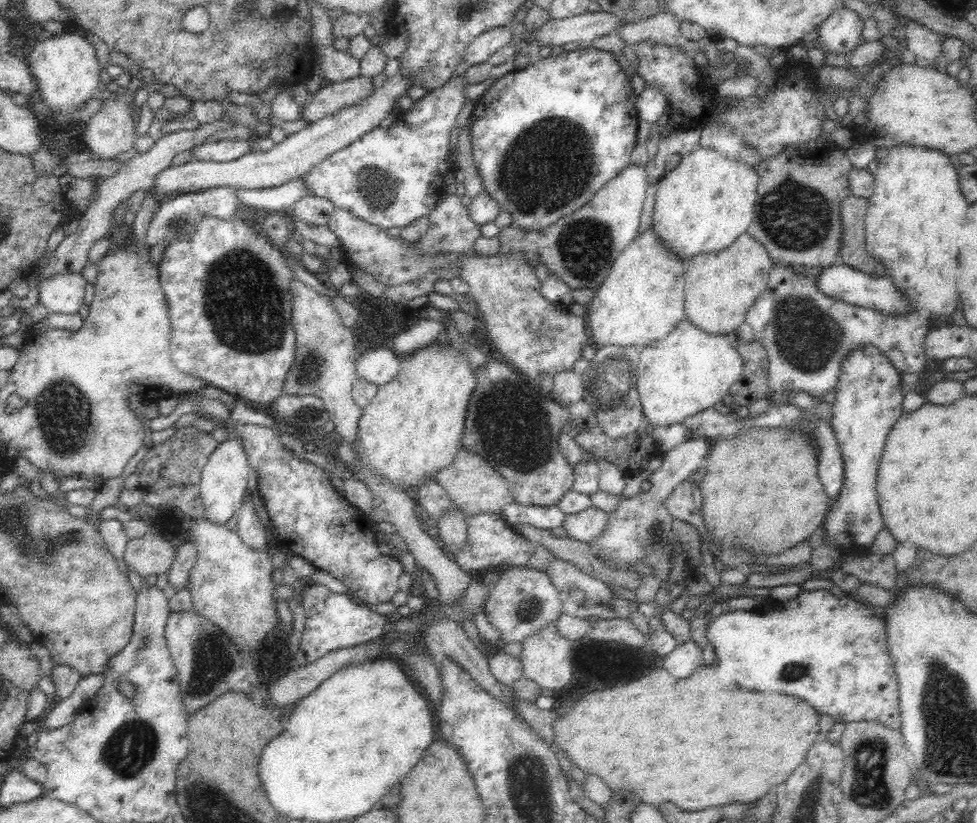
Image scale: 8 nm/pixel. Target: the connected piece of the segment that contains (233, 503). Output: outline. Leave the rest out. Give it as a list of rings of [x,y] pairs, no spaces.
[[[231,434],[212,450],[208,462],[203,466],[199,489],[204,505],[204,516],[206,520],[225,524],[235,514],[242,503],[248,498],[247,484],[250,472],[247,454],[241,438]]]

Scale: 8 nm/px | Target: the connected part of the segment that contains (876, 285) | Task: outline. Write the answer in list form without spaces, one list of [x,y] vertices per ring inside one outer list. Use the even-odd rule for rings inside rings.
[[[837,262],[826,269],[816,277],[819,294],[824,294],[829,298],[836,298],[851,305],[881,310],[884,315],[902,315],[904,312],[912,312],[912,307],[904,301],[903,297],[894,287],[894,282],[888,276],[872,277],[864,272],[859,272],[846,265],[840,265]]]

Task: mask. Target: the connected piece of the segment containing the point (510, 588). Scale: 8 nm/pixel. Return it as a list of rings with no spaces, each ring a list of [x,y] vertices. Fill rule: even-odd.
[[[526,566],[505,571],[482,606],[486,619],[494,629],[500,631],[500,640],[506,644],[522,643],[535,632],[556,623],[562,609],[558,589],[552,584],[549,575]]]

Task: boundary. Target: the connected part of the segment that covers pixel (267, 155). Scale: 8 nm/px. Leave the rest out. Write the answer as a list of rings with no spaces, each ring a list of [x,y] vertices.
[[[396,73],[392,78],[381,83],[381,87],[373,89],[373,93],[358,104],[337,110],[331,115],[307,124],[295,133],[288,134],[282,142],[275,144],[269,151],[248,152],[230,162],[191,160],[178,166],[166,167],[166,170],[156,174],[156,178],[152,178],[150,188],[146,188],[144,194],[164,199],[175,192],[192,194],[194,191],[218,186],[232,186],[246,190],[280,186],[288,180],[304,176],[324,158],[346,148],[362,134],[378,126],[388,114],[388,110],[396,104],[396,98],[404,95],[411,86],[412,83],[406,77]]]

